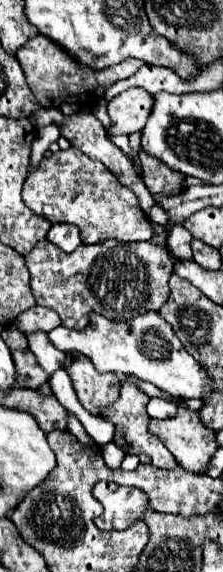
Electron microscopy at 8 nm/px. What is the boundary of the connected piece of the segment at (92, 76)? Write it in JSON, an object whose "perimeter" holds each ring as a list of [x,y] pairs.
{"perimeter":[[[38,34],[36,38],[28,40],[28,44],[24,44],[24,48],[20,48],[20,52],[16,52],[16,58],[26,74],[26,82],[34,94],[34,98],[48,108],[58,108],[64,100],[72,102],[72,104],[82,104],[84,100],[94,100],[100,98],[100,94],[104,90],[108,90],[114,82],[130,78],[134,72],[138,72],[142,66],[146,66],[144,60],[138,58],[126,58],[120,64],[102,68],[102,70],[94,70],[94,68],[86,68],[86,64],[78,62],[76,58],[72,58],[60,44],[48,40],[46,36]]]}

